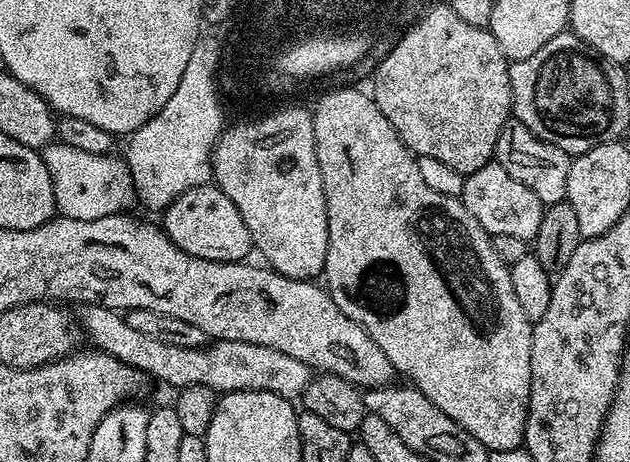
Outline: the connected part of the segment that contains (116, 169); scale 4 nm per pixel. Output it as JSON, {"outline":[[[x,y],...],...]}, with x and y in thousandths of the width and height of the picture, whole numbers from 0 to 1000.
{"outline":[[[81,310],[65,325],[70,353],[76,361],[76,379],[83,379],[83,413],[86,416],[86,448],[97,468],[108,474],[165,474],[171,465],[198,463],[216,444],[210,379],[198,346],[181,342],[175,331],[148,333],[127,327],[100,310]]]}

